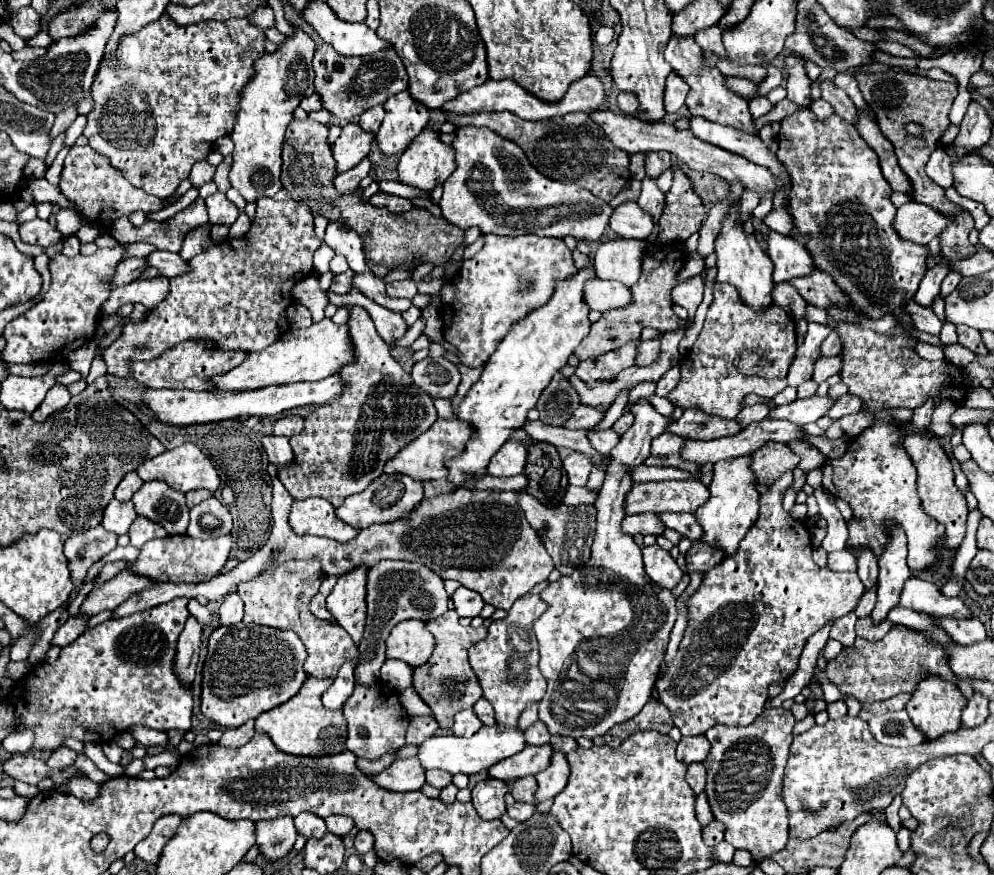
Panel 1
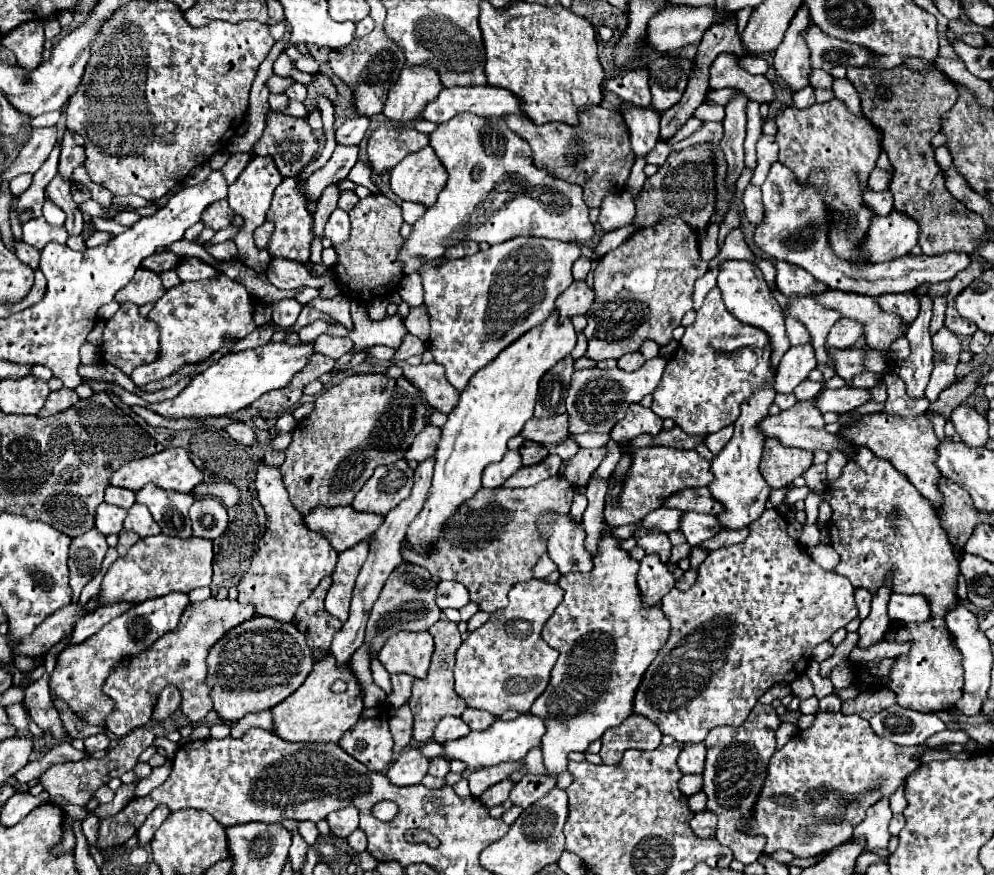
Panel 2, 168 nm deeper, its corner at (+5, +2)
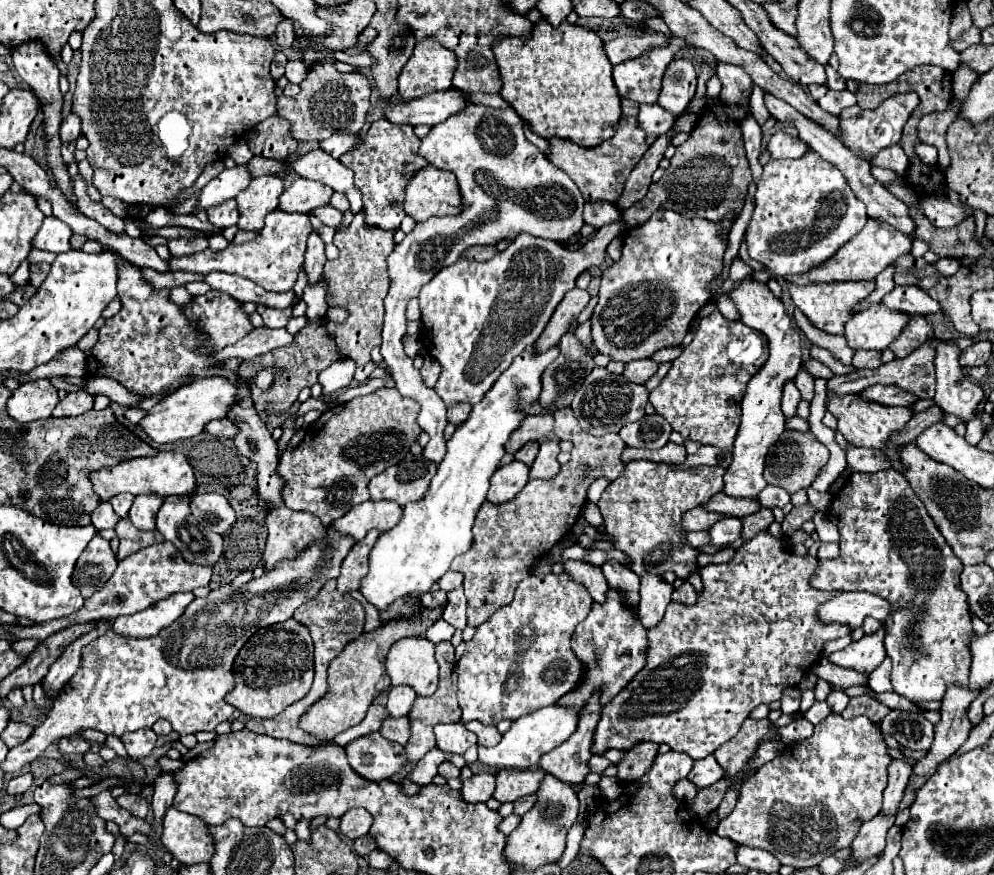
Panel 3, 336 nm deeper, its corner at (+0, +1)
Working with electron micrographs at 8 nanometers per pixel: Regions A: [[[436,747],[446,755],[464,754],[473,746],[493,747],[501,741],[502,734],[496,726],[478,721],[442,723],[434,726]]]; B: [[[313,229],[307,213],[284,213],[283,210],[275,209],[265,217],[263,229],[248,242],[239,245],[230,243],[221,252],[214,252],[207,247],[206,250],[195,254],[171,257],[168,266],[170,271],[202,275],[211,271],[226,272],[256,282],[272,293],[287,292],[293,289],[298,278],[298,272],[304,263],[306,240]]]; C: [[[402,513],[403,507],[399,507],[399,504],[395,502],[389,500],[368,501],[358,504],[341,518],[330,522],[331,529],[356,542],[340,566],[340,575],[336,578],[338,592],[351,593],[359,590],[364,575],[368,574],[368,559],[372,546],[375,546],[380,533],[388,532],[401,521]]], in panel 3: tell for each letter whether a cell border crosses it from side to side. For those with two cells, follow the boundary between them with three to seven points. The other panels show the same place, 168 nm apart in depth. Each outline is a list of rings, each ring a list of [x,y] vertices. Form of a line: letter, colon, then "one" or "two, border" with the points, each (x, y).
A: two, border (464, 723), (475, 735), (478, 744)
B: one
C: two, border (380, 532), (373, 528), (361, 540), (356, 542)

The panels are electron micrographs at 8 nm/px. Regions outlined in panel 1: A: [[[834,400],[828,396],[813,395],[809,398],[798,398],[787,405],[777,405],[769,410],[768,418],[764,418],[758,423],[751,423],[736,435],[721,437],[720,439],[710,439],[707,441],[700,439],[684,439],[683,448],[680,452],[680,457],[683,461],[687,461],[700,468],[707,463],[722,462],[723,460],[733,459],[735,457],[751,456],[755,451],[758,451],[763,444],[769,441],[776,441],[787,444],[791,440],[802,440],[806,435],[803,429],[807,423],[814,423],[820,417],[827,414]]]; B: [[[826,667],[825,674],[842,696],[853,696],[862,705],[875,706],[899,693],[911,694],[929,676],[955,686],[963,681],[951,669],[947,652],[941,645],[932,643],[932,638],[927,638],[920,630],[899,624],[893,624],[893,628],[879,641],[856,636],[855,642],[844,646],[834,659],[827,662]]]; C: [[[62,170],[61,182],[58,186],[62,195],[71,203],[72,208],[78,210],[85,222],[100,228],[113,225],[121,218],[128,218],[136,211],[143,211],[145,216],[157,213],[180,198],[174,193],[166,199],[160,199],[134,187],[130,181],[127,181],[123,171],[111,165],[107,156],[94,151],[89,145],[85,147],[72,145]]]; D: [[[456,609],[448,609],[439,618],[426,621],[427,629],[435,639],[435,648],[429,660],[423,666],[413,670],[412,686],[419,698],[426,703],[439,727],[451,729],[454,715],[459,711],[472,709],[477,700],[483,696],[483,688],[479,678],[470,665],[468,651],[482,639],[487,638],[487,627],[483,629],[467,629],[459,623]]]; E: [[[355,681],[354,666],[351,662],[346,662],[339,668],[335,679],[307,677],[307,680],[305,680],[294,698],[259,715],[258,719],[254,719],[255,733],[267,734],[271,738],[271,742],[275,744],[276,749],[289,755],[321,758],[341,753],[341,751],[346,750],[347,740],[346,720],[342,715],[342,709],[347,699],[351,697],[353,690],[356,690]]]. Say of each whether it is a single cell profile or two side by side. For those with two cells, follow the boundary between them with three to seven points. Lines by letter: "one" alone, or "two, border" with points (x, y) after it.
A: two, border (768, 418), (784, 419), (802, 426)
B: one
C: one
D: one
E: two, border (334, 679), (322, 693), (321, 702), (327, 709), (341, 712)

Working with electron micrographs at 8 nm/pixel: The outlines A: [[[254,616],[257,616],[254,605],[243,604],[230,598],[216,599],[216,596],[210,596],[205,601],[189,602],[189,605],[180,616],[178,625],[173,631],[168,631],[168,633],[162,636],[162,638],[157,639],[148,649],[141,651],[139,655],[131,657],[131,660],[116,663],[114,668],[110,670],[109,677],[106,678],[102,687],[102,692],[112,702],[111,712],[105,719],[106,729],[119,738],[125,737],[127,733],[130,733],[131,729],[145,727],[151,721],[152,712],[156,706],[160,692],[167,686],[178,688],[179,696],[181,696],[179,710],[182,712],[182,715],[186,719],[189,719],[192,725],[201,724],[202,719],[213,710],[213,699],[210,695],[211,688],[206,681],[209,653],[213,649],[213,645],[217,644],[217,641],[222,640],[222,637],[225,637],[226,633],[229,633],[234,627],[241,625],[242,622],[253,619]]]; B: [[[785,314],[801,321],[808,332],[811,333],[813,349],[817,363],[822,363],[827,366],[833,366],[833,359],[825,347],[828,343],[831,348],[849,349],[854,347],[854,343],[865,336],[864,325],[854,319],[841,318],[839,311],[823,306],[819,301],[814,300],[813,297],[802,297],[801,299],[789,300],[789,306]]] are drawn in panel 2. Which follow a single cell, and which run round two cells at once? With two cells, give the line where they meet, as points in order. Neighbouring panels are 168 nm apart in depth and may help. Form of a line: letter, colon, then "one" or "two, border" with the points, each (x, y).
A: one
B: two, border (841, 319), (829, 330), (825, 338), (827, 342)

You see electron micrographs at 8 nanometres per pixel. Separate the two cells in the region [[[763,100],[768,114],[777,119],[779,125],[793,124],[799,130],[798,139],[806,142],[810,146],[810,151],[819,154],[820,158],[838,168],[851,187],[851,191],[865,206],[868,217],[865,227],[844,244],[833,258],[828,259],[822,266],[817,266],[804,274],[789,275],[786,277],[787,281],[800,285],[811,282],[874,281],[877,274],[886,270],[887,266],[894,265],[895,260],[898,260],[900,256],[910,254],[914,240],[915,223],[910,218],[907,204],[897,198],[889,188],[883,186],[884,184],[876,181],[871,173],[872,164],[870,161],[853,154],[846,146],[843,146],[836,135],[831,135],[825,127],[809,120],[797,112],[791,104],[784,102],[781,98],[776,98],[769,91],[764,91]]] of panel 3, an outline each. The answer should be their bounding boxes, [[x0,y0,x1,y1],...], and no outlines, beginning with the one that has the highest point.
[[763,91,915,236],[786,218,914,285]]

